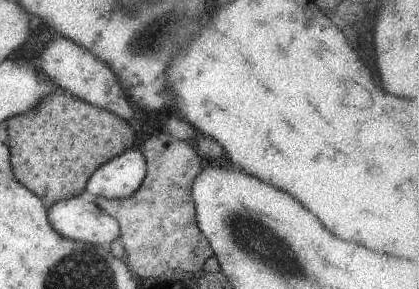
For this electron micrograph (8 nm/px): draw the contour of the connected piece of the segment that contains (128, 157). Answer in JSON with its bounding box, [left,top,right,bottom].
[85,149,147,199]

